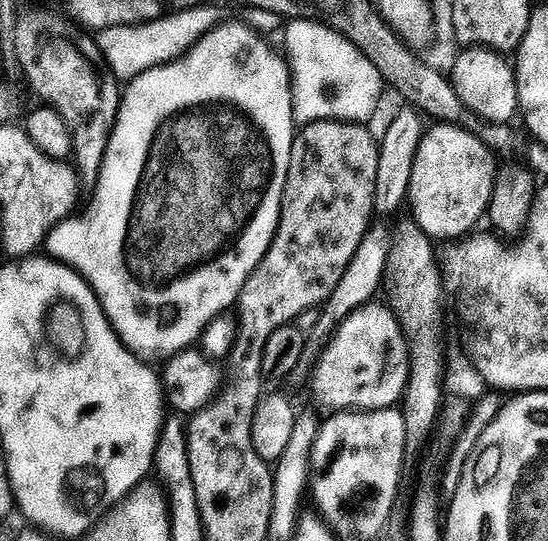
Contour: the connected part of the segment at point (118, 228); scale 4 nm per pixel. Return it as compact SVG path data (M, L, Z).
M226 23L219 24L218 28L207 33L185 57L179 57L177 61L171 61L168 65L161 65L158 69L150 69L146 73L142 73L136 80L129 82L125 86L124 96L120 101L120 108L118 110L118 121L114 125L114 133L110 137L110 142L106 148L106 154L102 160L102 171L98 174L96 188L98 190L94 193L94 202L90 205L90 210L87 211L83 217L79 215L71 215L62 221L46 238L44 245L48 250L50 248L49 256L53 260L70 266L74 272L78 273L87 284L90 285L92 291L102 304L103 311L106 313L106 318L110 321L111 329L117 333L120 341L131 353L137 355L139 358L145 359L147 362L154 363L157 357L162 359L169 359L185 350L189 350L201 338L203 331L208 328L210 322L217 319L220 314L227 312L237 302L238 296L242 294L242 289L246 285L246 280L254 274L258 264L266 258L266 252L270 250L272 239L278 230L278 220L282 214L282 198L286 195L286 178L290 170L290 156L294 150L294 139L296 136L296 122L294 120L294 91L292 88L291 70L288 68L287 62L282 61L265 45L263 38L255 33L248 25L239 23L239 25L226 25Z

